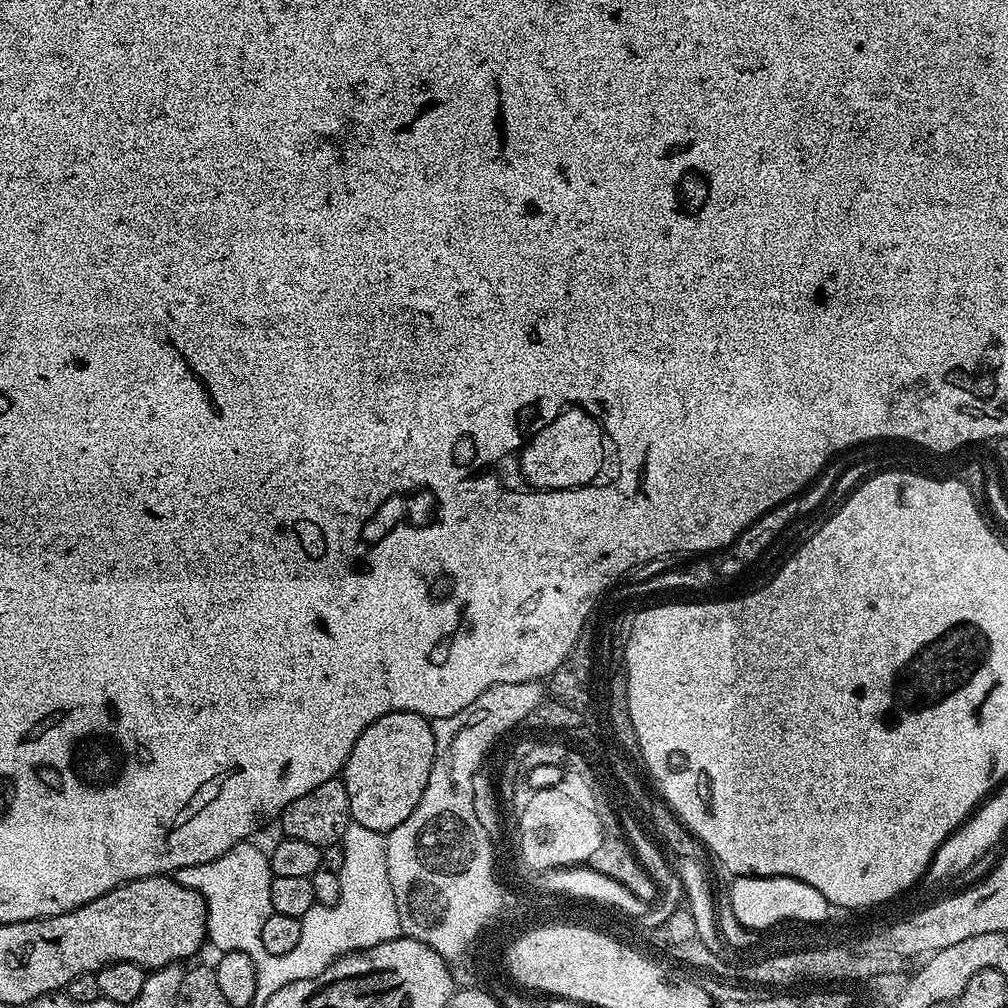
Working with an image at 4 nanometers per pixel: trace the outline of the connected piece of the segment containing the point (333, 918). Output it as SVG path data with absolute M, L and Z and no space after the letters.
M351 823L346 830L342 845L345 861L340 872L342 894L336 904L318 904L311 908L305 916L299 917L300 937L298 946L290 950L290 954L270 954L266 946L262 946L262 926L268 916L273 915L270 902L270 886L273 875L268 866L268 852L260 849L253 842L236 844L226 854L214 858L214 862L202 862L198 866L182 866L174 873L174 879L182 886L192 888L204 899L208 907L208 935L210 944L216 947L217 953L245 952L256 967L256 989L254 998L256 1004L263 1006L282 986L299 980L315 980L318 974L328 969L332 961L347 952L361 952L363 948L373 948L387 940L394 940L401 935L398 906L394 898L394 890L390 886L388 877L388 863L386 862L386 840L383 835L374 830L366 830L366 826Z

